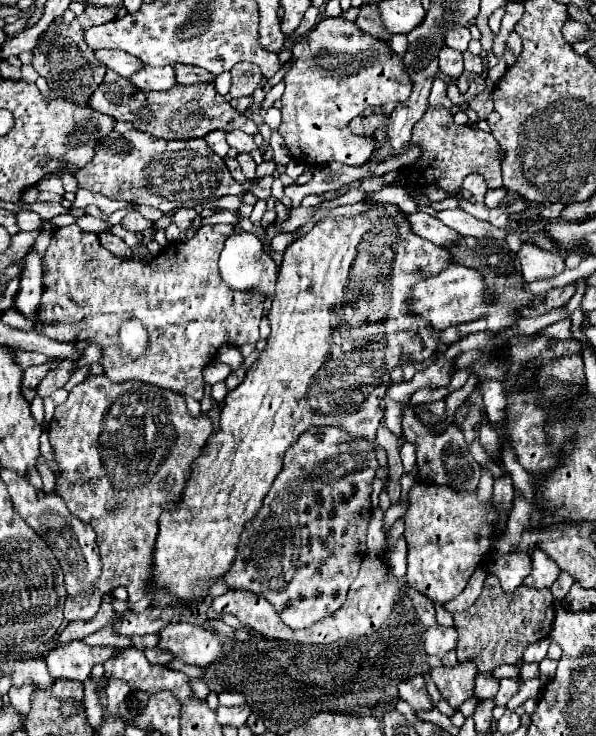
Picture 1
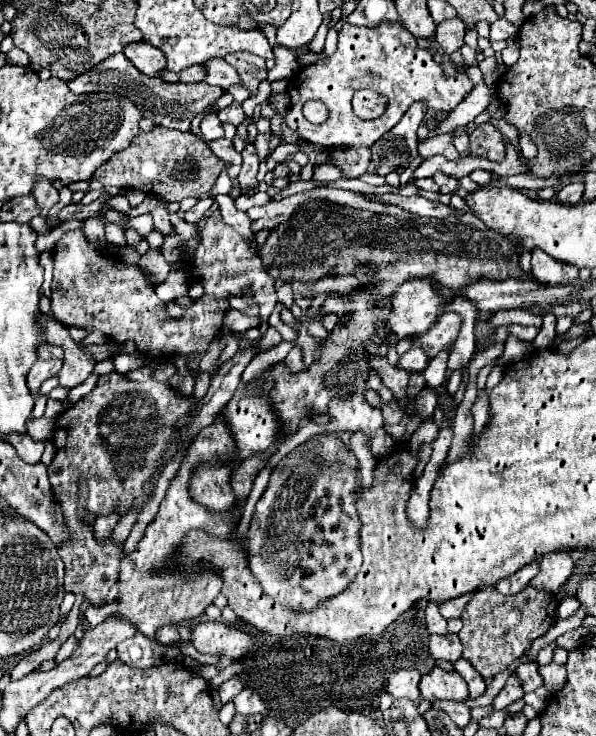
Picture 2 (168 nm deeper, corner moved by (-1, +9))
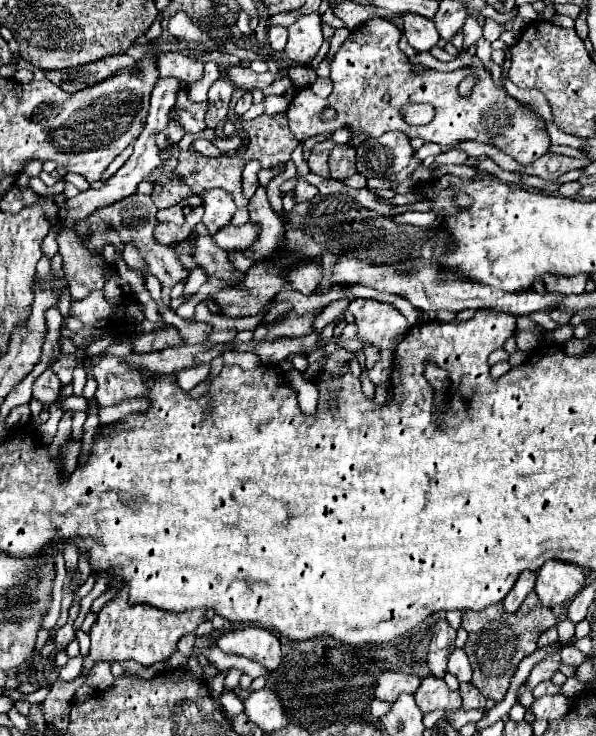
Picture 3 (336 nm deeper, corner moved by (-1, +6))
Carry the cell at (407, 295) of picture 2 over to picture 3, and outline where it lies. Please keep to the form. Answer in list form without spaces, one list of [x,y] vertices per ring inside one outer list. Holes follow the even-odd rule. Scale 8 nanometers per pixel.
[[[356,298],[350,302],[348,310],[358,324],[358,340],[378,350],[394,352],[410,330],[404,314],[388,302]]]

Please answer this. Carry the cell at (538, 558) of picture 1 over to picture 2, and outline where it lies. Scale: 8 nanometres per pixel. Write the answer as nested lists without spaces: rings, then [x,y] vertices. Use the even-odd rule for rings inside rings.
[[[554,551],[540,559],[540,571],[530,581],[540,591],[558,593],[558,589],[568,581],[574,571],[574,561],[568,551]]]

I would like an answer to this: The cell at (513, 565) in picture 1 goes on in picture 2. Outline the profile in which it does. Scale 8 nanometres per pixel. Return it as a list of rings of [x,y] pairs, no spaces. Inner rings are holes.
[[[532,561],[532,563],[528,563],[526,567],[522,567],[520,571],[516,571],[514,575],[502,579],[502,581],[496,585],[496,589],[498,589],[502,595],[516,595],[518,591],[522,591],[522,589],[530,583],[530,579],[532,579],[536,573],[538,573],[538,563]]]

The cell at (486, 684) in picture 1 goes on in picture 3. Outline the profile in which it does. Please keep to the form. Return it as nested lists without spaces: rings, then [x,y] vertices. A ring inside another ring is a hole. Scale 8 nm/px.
[[[460,682],[460,694],[462,694],[462,708],[464,710],[486,706],[486,698],[482,698],[480,690],[472,682]]]

